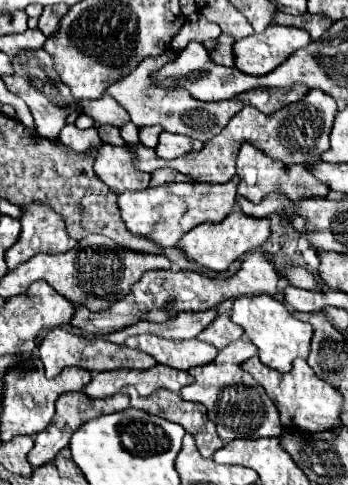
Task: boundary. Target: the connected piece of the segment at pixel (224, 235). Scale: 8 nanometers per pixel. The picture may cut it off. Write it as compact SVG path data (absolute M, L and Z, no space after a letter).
M241 210L231 212L231 216L227 216L221 224L201 224L197 228L193 228L191 232L187 232L181 240L179 246L185 250L185 254L195 260L199 266L205 266L209 270L217 270L223 272L229 268L231 262L235 262L237 258L241 258L243 254L259 248L263 242L267 242L271 236L271 226L267 218L253 218L253 216L245 216Z

